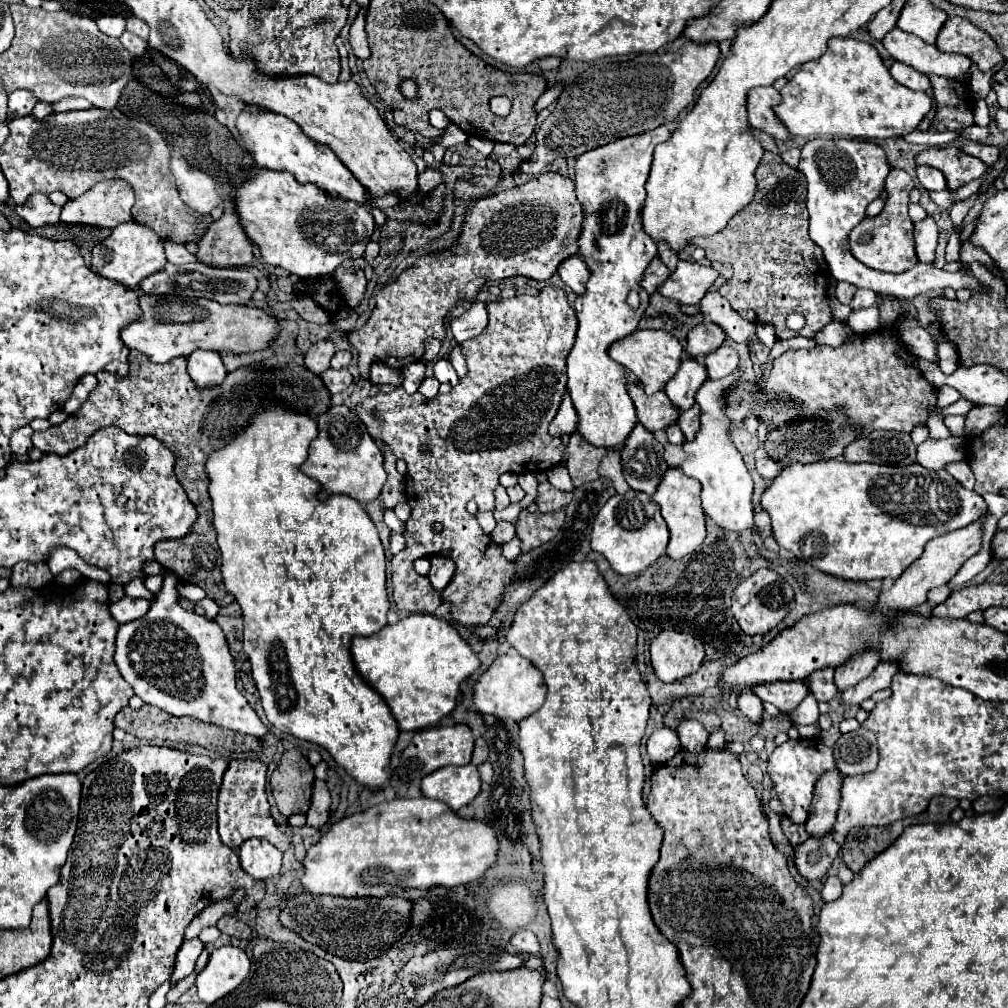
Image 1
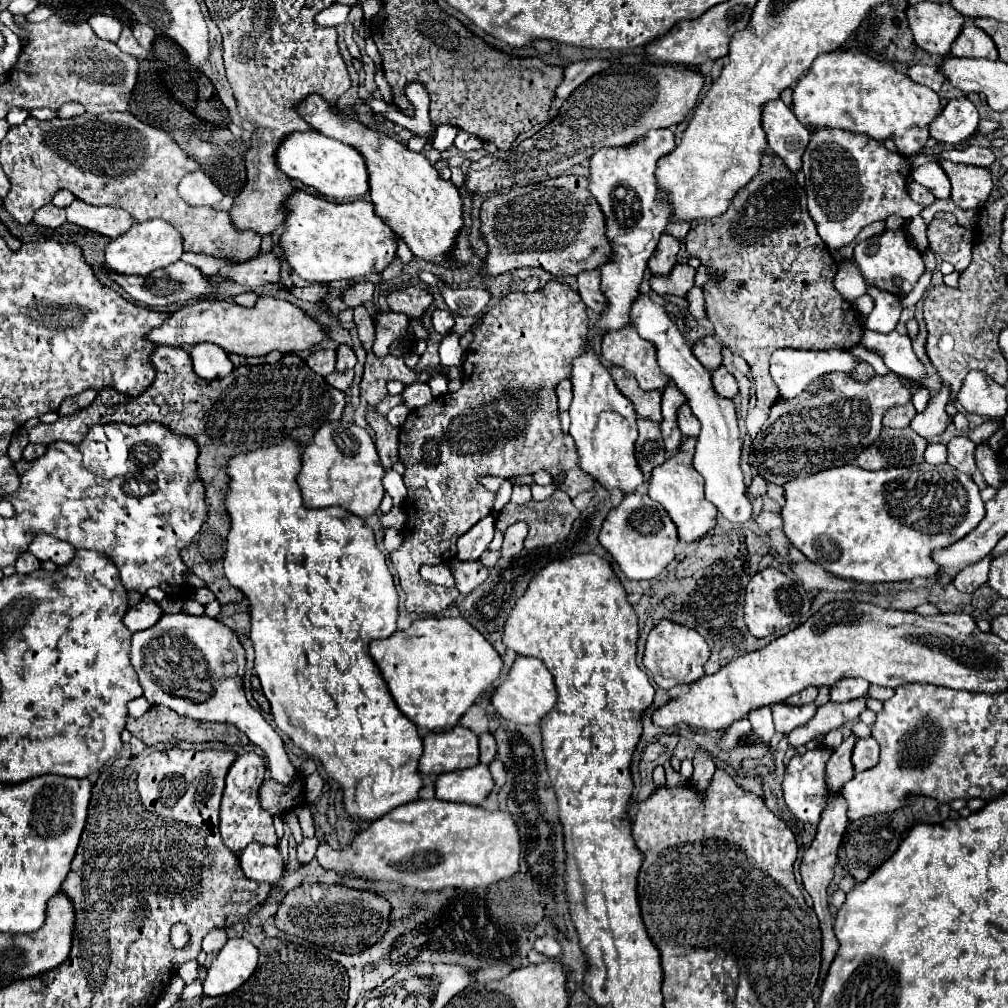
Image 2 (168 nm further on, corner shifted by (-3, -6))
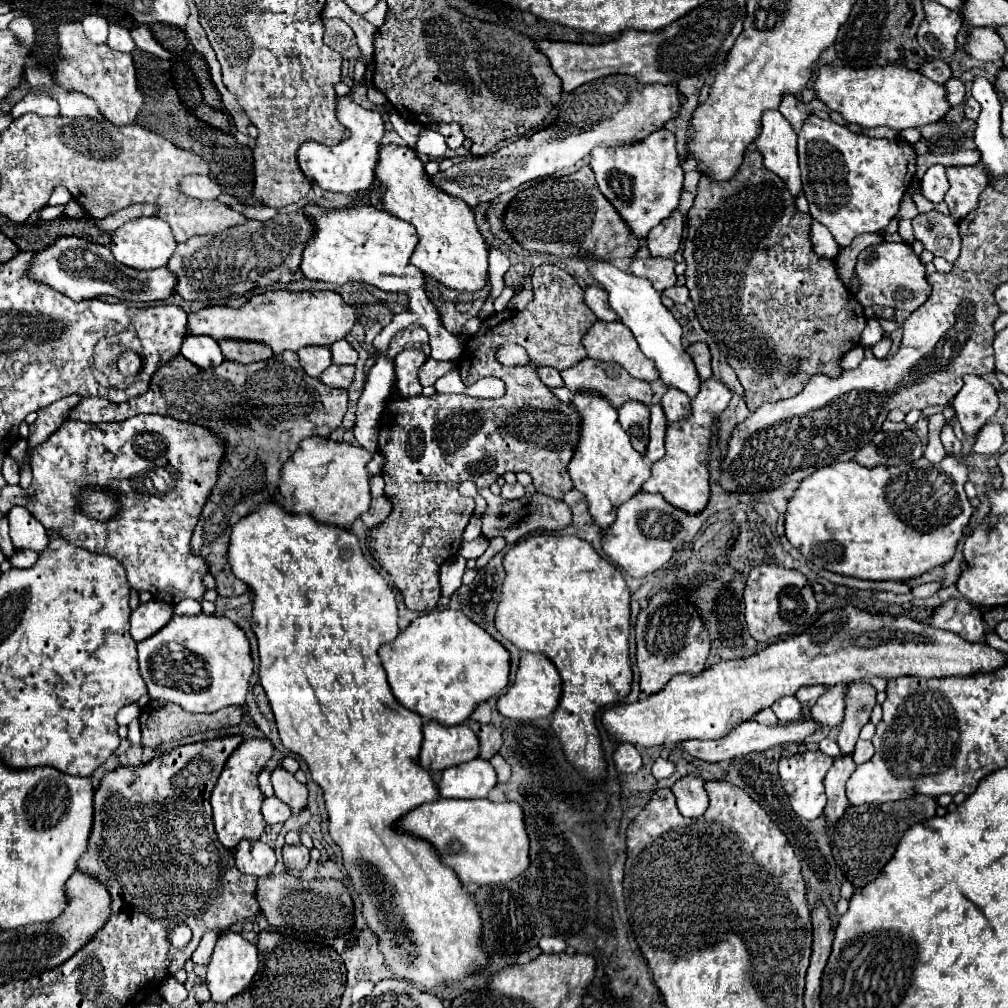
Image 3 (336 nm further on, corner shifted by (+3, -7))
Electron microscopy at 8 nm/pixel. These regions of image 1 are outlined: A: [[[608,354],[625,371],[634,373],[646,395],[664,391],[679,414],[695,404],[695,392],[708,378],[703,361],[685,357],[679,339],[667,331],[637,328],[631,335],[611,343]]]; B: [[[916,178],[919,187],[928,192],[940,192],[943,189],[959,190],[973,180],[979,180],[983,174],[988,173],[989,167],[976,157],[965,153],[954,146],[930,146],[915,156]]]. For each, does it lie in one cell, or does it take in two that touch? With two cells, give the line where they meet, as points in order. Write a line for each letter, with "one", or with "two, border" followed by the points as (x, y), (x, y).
A: two, border (683, 355), (678, 368), (662, 390)
B: two, border (916, 166), (919, 164), (934, 166), (944, 177), (947, 187)

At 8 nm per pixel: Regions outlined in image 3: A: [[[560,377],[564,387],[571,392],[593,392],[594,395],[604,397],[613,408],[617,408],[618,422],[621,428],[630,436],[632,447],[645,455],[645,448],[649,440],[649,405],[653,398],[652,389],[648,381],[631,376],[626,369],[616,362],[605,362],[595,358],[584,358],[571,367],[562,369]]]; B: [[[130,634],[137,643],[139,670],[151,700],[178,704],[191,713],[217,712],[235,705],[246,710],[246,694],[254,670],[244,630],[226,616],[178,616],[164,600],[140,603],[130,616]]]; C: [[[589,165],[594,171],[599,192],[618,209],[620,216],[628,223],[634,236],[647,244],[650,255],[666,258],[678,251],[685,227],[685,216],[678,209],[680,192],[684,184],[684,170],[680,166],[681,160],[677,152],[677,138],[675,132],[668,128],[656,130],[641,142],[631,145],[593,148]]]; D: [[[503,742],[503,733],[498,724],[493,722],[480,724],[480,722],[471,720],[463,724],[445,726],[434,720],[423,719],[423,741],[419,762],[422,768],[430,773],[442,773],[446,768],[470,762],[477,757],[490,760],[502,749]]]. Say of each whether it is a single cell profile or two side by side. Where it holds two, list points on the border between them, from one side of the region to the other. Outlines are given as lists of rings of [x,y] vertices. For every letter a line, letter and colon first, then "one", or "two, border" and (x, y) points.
A: two, border (648, 405), (636, 399), (628, 399), (617, 408)
B: two, border (175, 615), (153, 635), (137, 643)
C: two, border (677, 208), (667, 218), (657, 223), (647, 233), (645, 240)
D: two, border (468, 722), (469, 727), (479, 740), (479, 756)

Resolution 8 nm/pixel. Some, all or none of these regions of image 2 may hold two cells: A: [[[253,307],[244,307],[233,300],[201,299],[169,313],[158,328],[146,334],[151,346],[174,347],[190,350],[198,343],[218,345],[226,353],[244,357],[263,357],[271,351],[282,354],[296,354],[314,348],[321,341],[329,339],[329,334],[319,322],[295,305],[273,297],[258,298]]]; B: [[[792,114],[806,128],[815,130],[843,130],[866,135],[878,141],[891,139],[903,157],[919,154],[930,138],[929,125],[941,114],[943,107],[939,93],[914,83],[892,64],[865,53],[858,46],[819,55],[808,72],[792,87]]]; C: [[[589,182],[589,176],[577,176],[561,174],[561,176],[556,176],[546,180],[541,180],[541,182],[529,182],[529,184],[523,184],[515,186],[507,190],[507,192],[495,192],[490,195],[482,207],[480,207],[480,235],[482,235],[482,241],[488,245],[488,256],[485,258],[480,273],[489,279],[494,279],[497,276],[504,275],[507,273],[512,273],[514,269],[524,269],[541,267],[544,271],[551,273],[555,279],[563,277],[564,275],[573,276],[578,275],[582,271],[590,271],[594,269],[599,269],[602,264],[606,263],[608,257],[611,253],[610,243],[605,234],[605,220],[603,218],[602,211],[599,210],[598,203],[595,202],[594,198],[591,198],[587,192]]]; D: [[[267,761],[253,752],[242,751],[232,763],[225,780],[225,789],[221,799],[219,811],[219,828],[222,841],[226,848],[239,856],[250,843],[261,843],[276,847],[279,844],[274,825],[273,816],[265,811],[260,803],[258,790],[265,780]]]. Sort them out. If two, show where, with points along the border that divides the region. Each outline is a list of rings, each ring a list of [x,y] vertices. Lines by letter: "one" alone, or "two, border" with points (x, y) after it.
A: one
B: one
C: one
D: one

